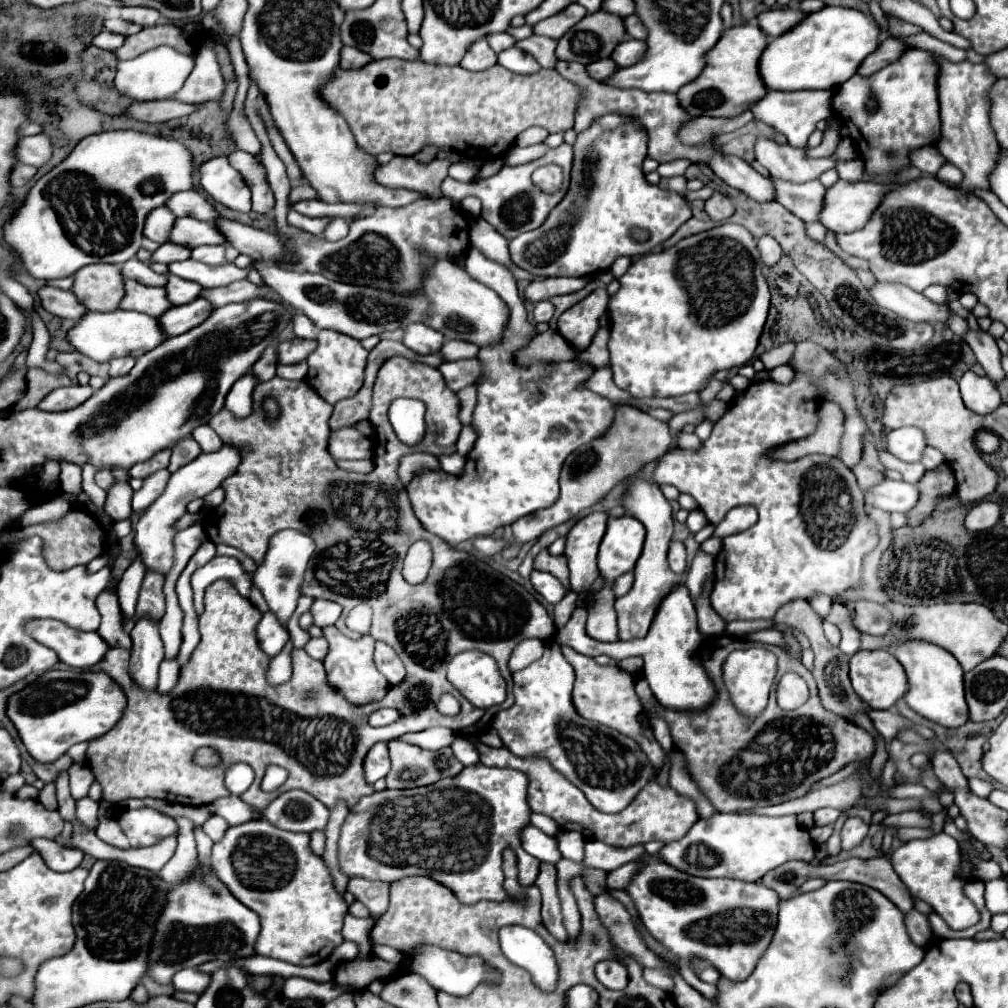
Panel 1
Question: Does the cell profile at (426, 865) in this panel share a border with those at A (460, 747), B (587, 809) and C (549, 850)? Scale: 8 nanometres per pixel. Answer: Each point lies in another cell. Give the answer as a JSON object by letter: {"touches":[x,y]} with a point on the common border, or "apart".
{"A":{"touches":[472,764]},"B":{"touches":[514,768]},"C":{"touches":[524,848]}}

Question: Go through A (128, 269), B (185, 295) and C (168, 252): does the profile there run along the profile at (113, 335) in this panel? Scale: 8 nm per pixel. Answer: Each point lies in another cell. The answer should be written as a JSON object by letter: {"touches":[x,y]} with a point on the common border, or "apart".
{"A":"apart","B":"apart","C":"apart"}

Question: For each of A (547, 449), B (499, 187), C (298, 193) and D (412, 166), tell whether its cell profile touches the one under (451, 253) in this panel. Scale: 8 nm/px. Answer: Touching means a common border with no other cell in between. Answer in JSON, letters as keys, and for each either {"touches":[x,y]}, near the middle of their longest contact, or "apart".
{"A":{"touches":[465,256]},"B":{"touches":[447,197]},"C":{"touches":[288,195]},"D":{"touches":[434,199]}}

